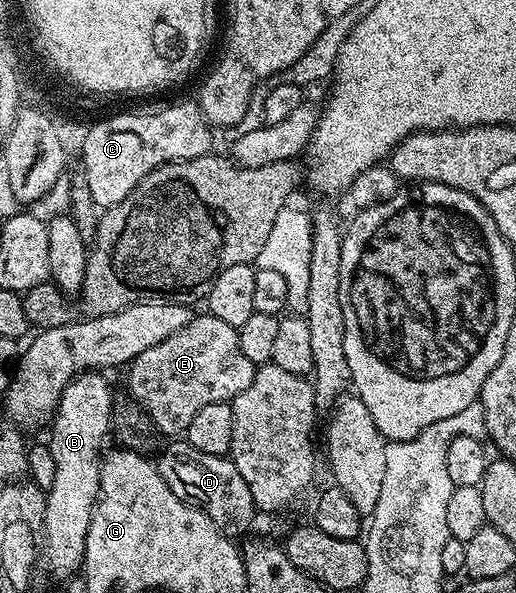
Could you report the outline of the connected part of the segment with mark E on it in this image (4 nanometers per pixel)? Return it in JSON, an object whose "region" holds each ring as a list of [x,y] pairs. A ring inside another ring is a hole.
{"region":[[[198,314],[183,329],[130,361],[130,392],[135,396],[131,397],[150,415],[161,435],[163,432],[170,436],[166,438],[174,438],[185,433],[200,406],[233,401],[252,386],[256,365],[244,358],[238,331],[220,318]]]}

